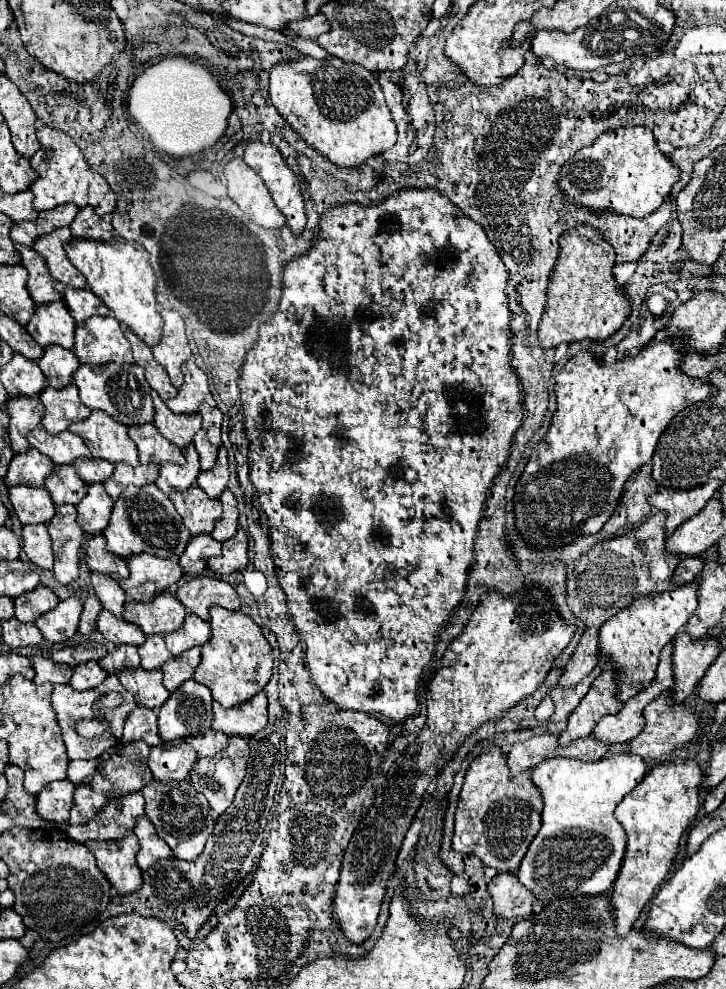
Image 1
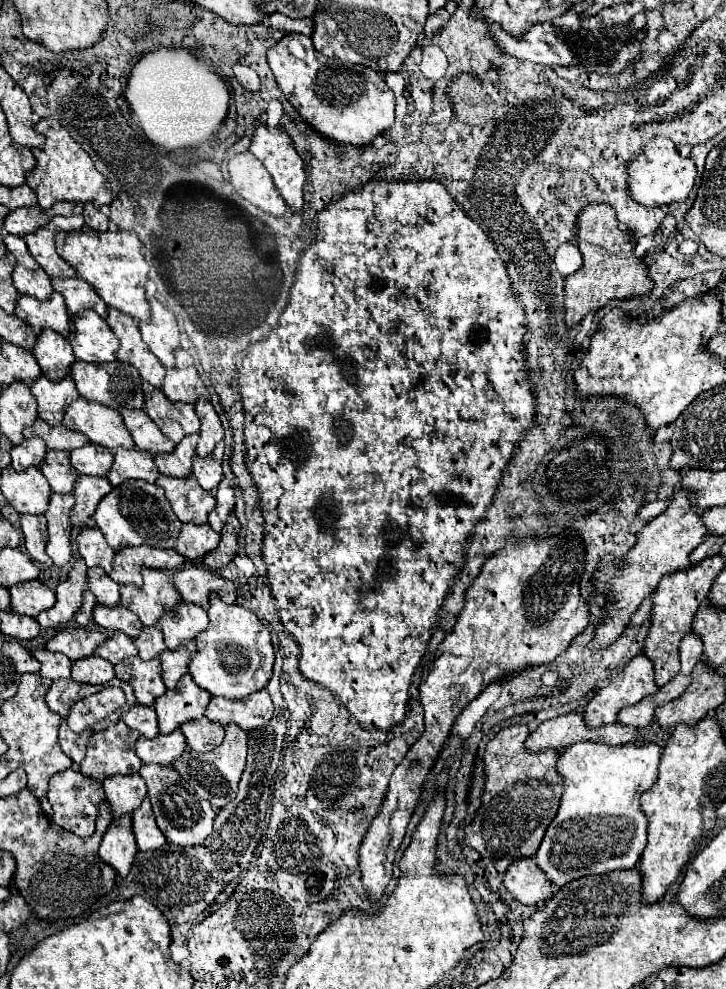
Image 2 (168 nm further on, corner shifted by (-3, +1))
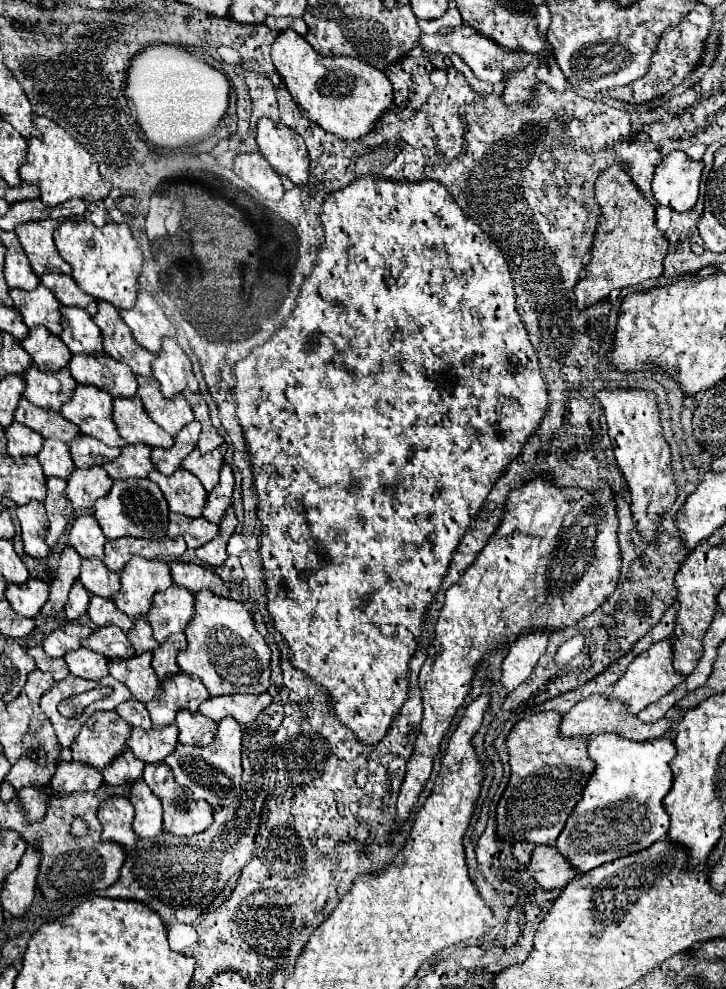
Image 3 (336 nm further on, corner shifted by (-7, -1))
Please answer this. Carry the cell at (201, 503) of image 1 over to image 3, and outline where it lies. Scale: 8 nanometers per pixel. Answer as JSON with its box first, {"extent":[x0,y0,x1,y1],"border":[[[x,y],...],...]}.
{"extent":[148,468,208,516],"border":[[[180,468],[172,476],[162,476],[158,470],[152,470],[148,478],[156,482],[164,492],[170,512],[178,512],[184,516],[202,516],[204,504],[208,502],[208,492],[196,476]]]}

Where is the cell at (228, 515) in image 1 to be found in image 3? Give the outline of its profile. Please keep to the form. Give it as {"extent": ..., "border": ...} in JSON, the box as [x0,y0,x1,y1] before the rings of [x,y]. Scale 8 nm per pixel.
{"extent":[202,464,234,524],"border":[[[228,464],[222,466],[220,470],[220,482],[218,486],[208,494],[208,502],[204,506],[202,516],[214,524],[220,524],[224,512],[230,508],[232,504],[232,490],[234,488],[234,476],[232,476],[232,468]]]}

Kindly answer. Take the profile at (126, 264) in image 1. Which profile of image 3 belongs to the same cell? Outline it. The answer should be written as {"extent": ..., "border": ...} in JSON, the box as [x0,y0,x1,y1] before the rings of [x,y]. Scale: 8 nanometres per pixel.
{"extent":[54,220,144,310],"border":[[[64,220],[54,230],[54,242],[60,256],[72,266],[72,278],[86,294],[110,302],[120,310],[136,306],[138,276],[142,274],[144,258],[140,244],[134,240],[132,230],[126,224],[110,222],[98,228],[90,220]]]}

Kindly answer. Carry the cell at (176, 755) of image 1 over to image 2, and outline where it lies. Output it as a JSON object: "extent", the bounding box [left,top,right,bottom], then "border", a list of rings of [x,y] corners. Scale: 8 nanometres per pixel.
{"extent":[136,730,186,766],"border":[[[174,730],[172,734],[158,734],[152,740],[140,736],[136,742],[136,756],[144,764],[172,766],[176,754],[182,754],[184,748],[186,748],[184,734],[180,734],[180,730]]]}

